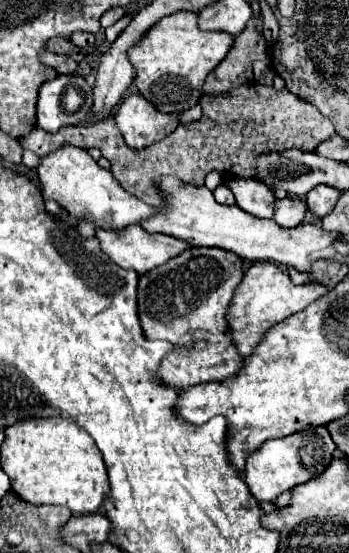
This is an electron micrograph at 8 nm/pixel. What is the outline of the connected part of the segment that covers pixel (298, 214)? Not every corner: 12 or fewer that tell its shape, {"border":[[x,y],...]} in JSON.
{"border":[[298,198],[276,200],[274,222],[296,228],[306,214]]}

